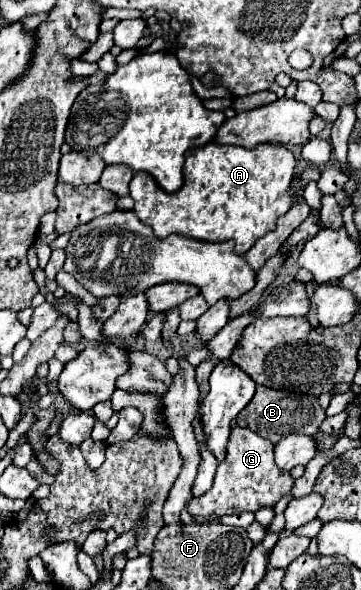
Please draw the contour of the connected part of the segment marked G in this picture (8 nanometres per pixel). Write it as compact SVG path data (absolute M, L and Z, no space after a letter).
M234 427L230 433L226 459L218 465L212 489L188 503L190 515L234 515L242 511L258 511L264 505L278 503L286 493L290 493L294 479L288 471L282 471L274 463L274 445L268 439L262 439L250 429Z

